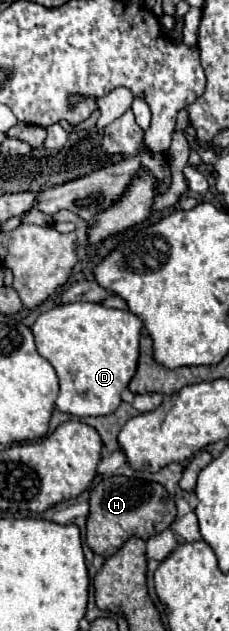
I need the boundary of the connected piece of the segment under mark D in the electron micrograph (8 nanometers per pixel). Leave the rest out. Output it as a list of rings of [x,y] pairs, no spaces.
[[[93,302],[55,306],[33,324],[37,352],[51,362],[59,378],[57,410],[79,418],[105,416],[119,408],[121,392],[137,368],[141,320],[129,310],[113,310]]]

